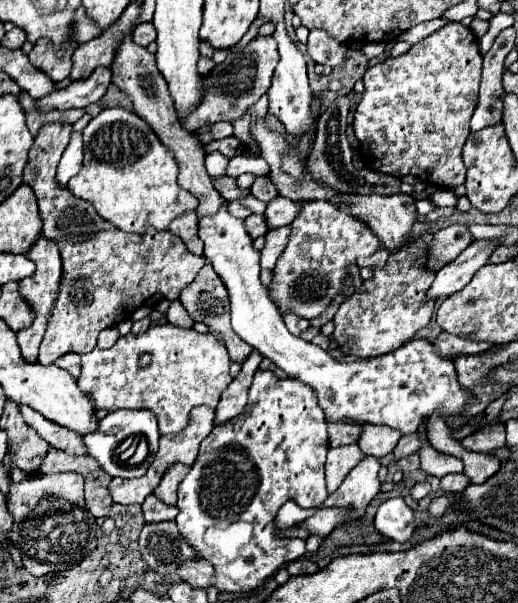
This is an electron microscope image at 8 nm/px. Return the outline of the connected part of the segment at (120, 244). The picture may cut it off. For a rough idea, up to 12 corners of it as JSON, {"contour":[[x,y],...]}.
{"contour":[[70,124],[24,166],[62,256],[40,364],[92,352],[204,266],[172,232],[122,232],[56,180]]}

